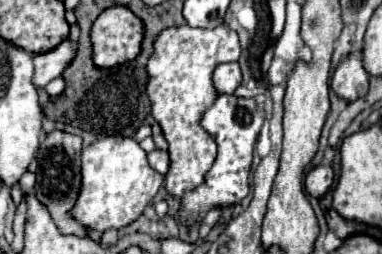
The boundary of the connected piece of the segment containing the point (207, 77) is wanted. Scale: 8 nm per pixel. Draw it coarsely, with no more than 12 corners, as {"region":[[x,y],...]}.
{"region":[[226,24],[166,28],[146,94],[168,142],[166,192],[204,184],[212,74],[240,58]]}

